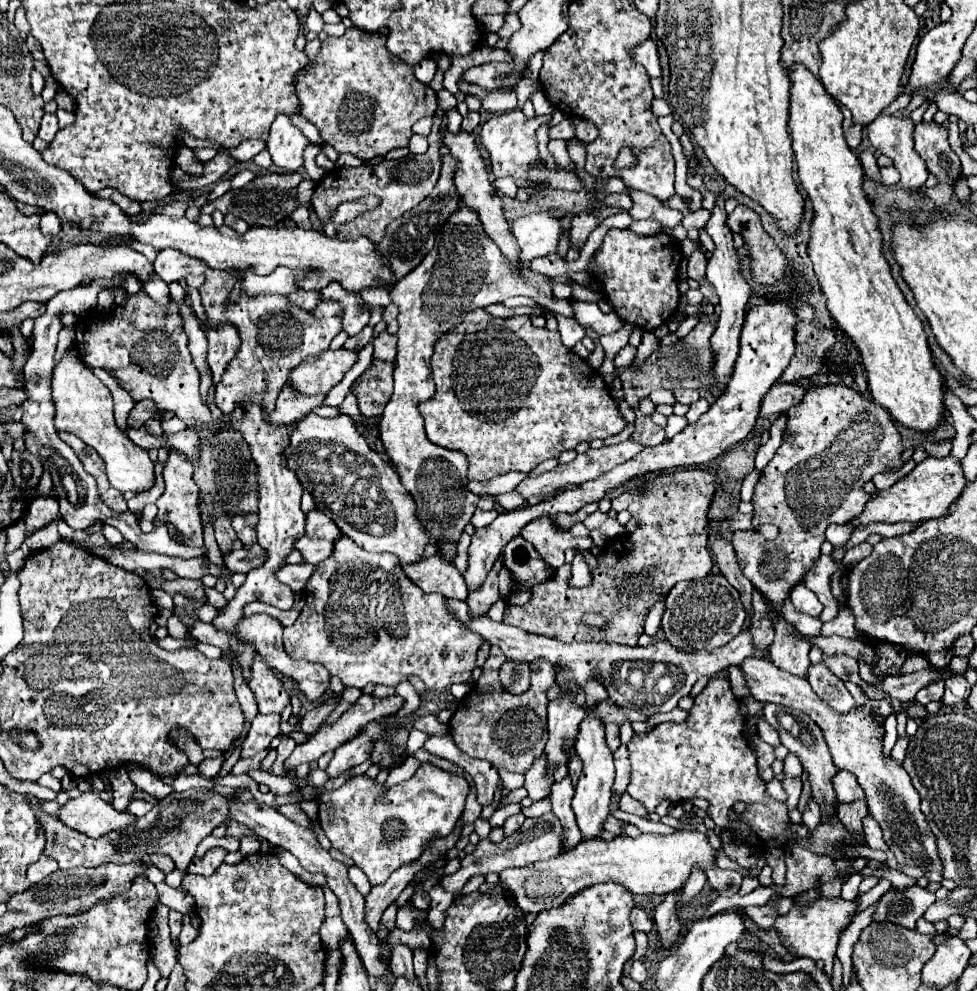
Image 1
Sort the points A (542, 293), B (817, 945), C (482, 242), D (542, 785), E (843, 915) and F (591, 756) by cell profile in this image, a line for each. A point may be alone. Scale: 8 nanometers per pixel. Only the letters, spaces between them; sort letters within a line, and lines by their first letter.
A C
B E
D
F

